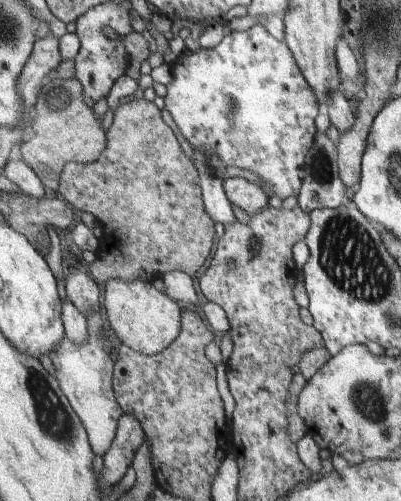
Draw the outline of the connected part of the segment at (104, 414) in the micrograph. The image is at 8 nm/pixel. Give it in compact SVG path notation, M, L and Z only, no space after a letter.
M99 310L86 315L86 330L88 340L84 344L76 344L68 340L66 336L58 344L53 352L50 352L50 359L54 364L55 378L66 399L70 402L71 408L82 421L88 442L93 453L100 457L108 452L108 448L114 441L115 431L118 429L119 419L123 416L122 408L118 405L117 396L113 390L113 371L115 362L112 360L112 344L102 333L104 322Z

